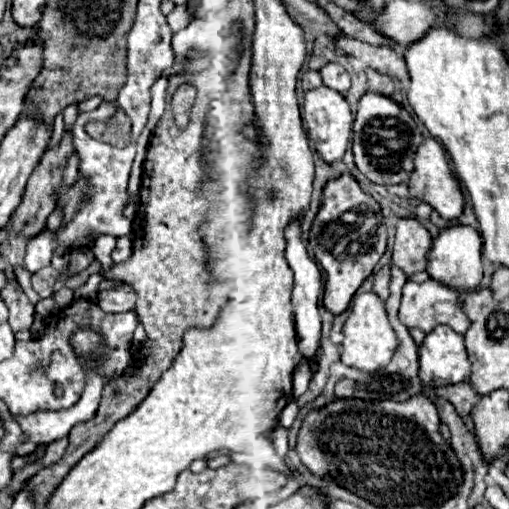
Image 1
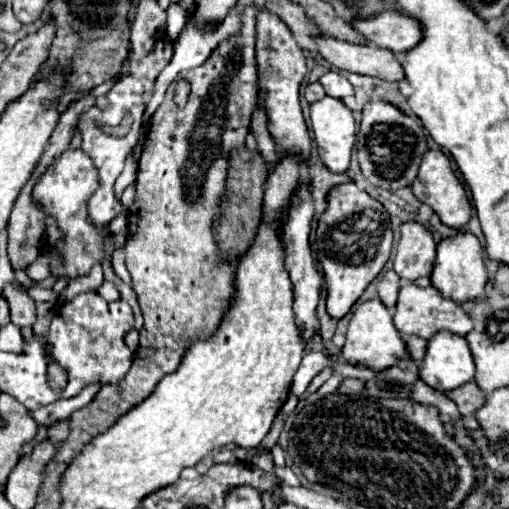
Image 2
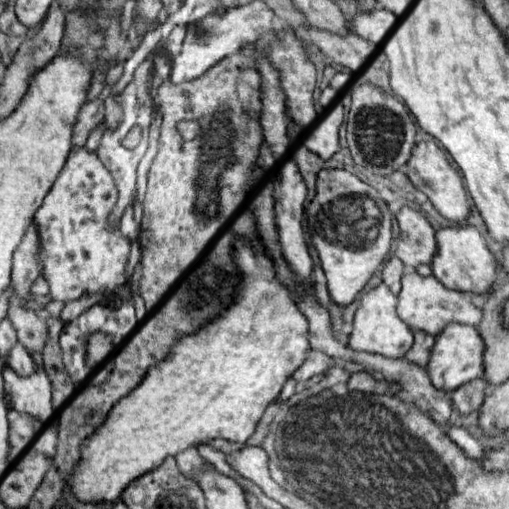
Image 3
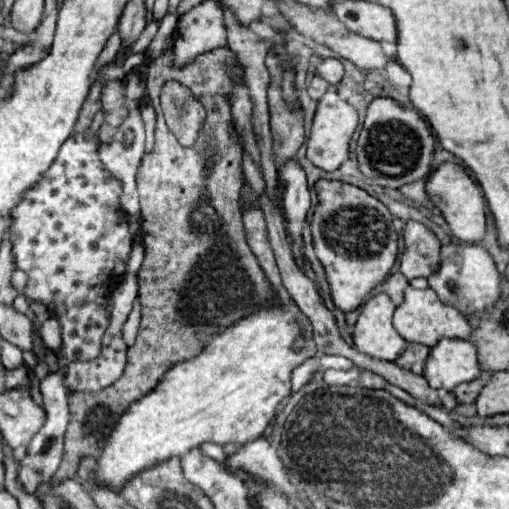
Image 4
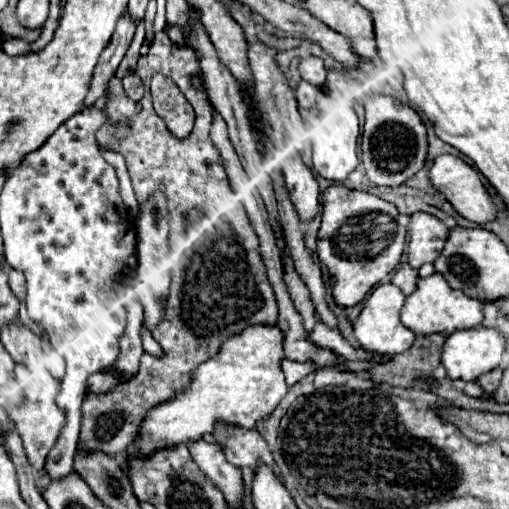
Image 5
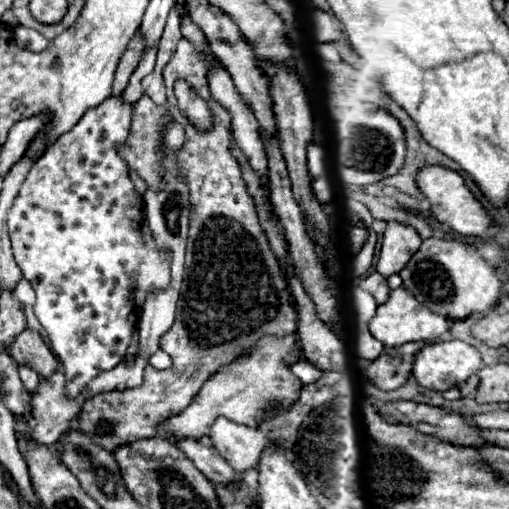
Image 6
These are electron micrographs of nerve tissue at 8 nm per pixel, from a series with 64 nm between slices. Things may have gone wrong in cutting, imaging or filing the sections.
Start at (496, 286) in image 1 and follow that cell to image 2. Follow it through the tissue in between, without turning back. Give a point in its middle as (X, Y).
(508, 280)

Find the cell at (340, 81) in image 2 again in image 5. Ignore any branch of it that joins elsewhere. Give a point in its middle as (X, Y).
(312, 70)

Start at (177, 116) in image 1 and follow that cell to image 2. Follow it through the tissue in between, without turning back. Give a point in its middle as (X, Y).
(183, 90)

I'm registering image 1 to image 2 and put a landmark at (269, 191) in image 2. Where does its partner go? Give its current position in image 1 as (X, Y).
(268, 190)

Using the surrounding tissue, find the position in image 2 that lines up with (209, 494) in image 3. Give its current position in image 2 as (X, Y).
(226, 500)

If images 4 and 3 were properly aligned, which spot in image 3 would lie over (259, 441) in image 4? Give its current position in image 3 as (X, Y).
(248, 441)

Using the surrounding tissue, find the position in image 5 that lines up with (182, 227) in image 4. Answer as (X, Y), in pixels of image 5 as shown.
(177, 227)

